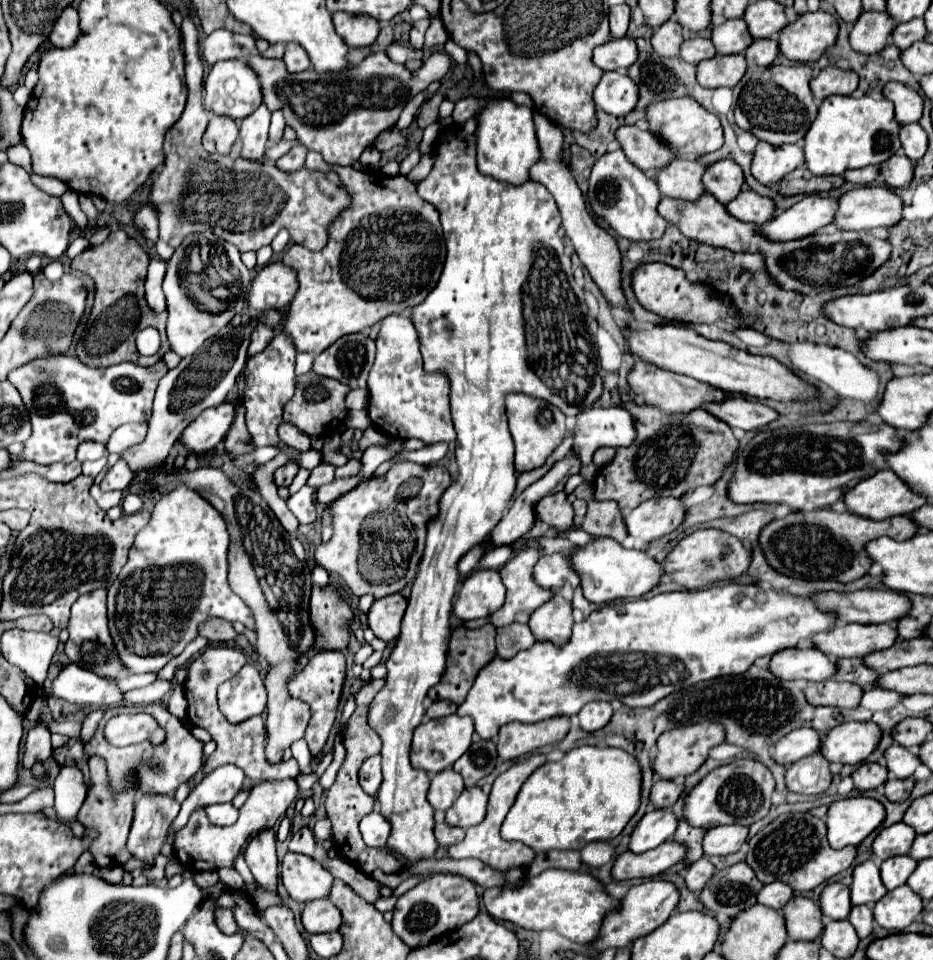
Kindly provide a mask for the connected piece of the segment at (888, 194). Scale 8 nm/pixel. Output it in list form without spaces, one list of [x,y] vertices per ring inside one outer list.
[[[863,186],[845,192],[833,218],[837,230],[891,228],[901,220],[903,202],[885,186]]]

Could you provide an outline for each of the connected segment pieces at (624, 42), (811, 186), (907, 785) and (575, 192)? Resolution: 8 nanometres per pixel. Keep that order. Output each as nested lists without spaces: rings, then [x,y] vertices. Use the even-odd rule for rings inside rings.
[[[623,36],[617,40],[609,40],[597,48],[593,48],[593,64],[601,70],[617,70],[629,68],[637,60],[637,46],[631,38]]]
[[[805,166],[789,172],[779,184],[777,190],[781,196],[795,196],[795,194],[821,194],[843,184],[841,176],[813,176]]]
[[[905,778],[905,780],[887,780],[883,790],[889,802],[903,802],[909,798],[911,790],[913,790],[915,780],[913,778]]]
[[[535,112],[533,120],[535,120],[535,132],[537,132],[541,158],[529,168],[529,178],[533,182],[543,184],[553,194],[553,198],[557,202],[557,208],[561,212],[561,226],[563,226],[565,234],[569,236],[569,240],[573,242],[573,248],[575,248],[579,260],[589,270],[589,274],[593,276],[595,284],[601,288],[601,292],[607,298],[607,302],[617,306],[617,308],[627,310],[625,296],[621,292],[621,252],[619,252],[615,240],[603,228],[599,228],[593,222],[591,214],[585,208],[583,194],[581,194],[575,178],[571,176],[567,164],[563,162],[563,132],[559,130],[557,124],[547,120],[541,112]]]

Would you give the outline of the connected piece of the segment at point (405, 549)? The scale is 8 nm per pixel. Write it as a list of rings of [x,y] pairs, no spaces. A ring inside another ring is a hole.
[[[409,460],[395,462],[387,474],[375,476],[373,480],[367,480],[359,484],[357,488],[341,494],[333,502],[327,504],[331,510],[331,526],[333,526],[333,538],[321,546],[315,548],[315,562],[323,566],[329,574],[339,576],[353,596],[365,596],[371,594],[375,600],[385,598],[389,594],[401,592],[405,586],[409,586],[415,580],[417,564],[423,556],[425,548],[425,534],[427,534],[427,520],[437,514],[437,502],[441,492],[451,484],[451,474],[439,466],[423,466]],[[375,512],[389,512],[397,518],[371,518]]]

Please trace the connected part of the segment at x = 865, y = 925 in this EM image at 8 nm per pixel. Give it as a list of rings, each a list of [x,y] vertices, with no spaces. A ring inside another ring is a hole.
[[[865,904],[853,906],[847,920],[853,924],[853,928],[855,928],[855,932],[857,932],[859,938],[869,936],[871,930],[873,930],[873,926],[871,926],[871,924],[873,924],[873,912],[871,912],[871,908],[865,906]]]

